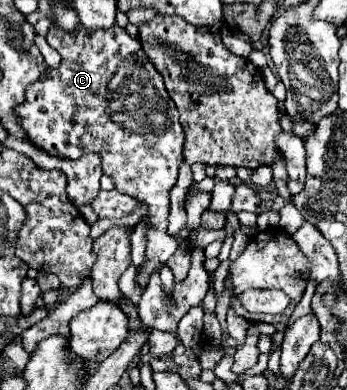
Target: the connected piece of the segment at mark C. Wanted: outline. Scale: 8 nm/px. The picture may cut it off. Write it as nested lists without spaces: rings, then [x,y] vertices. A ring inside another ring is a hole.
[[[51,26],[47,42],[61,54],[61,68],[49,70],[47,80],[29,86],[27,100],[23,106],[17,106],[17,114],[21,116],[21,124],[25,126],[25,132],[29,132],[29,138],[55,156],[77,160],[87,152],[101,154],[103,172],[113,178],[117,190],[147,204],[151,226],[147,232],[147,260],[143,264],[143,272],[137,274],[139,286],[145,288],[151,272],[159,264],[165,264],[179,248],[179,242],[173,236],[167,236],[169,190],[177,182],[177,170],[183,162],[185,132],[179,124],[179,112],[165,90],[163,76],[155,70],[141,44],[133,40],[127,30],[113,26],[109,32],[91,32],[79,26],[71,34]]]

